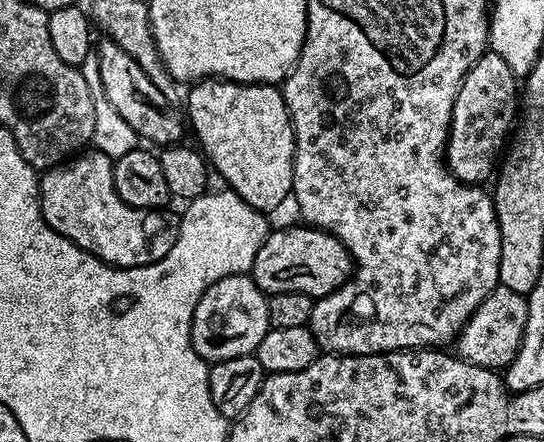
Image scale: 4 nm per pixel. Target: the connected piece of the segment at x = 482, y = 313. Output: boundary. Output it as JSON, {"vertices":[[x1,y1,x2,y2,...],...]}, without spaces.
{"vertices":[[503,284,496,287,478,304,470,320,461,328,454,339,454,353,457,358,487,370,503,371,514,360,522,344,522,336,528,319,528,299,525,295,506,288]]}

